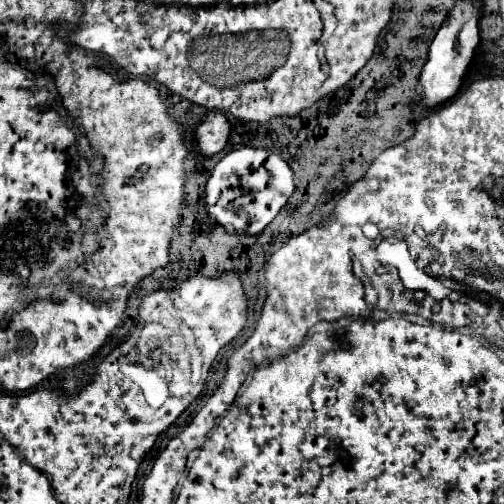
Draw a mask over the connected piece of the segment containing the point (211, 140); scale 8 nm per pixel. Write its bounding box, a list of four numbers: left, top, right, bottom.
[196,111,230,155]

